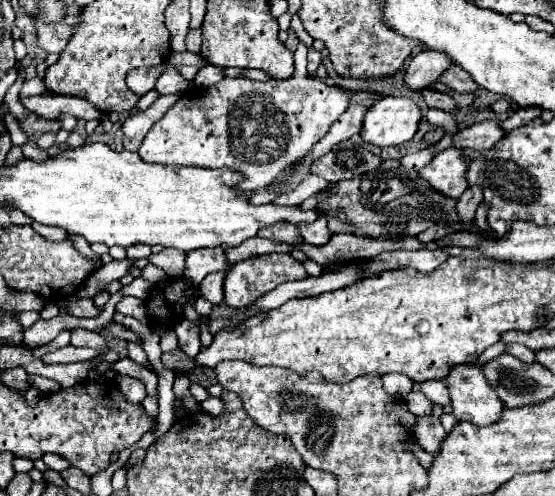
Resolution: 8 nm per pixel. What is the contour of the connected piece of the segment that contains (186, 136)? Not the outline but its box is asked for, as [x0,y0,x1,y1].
[138,44,354,190]

